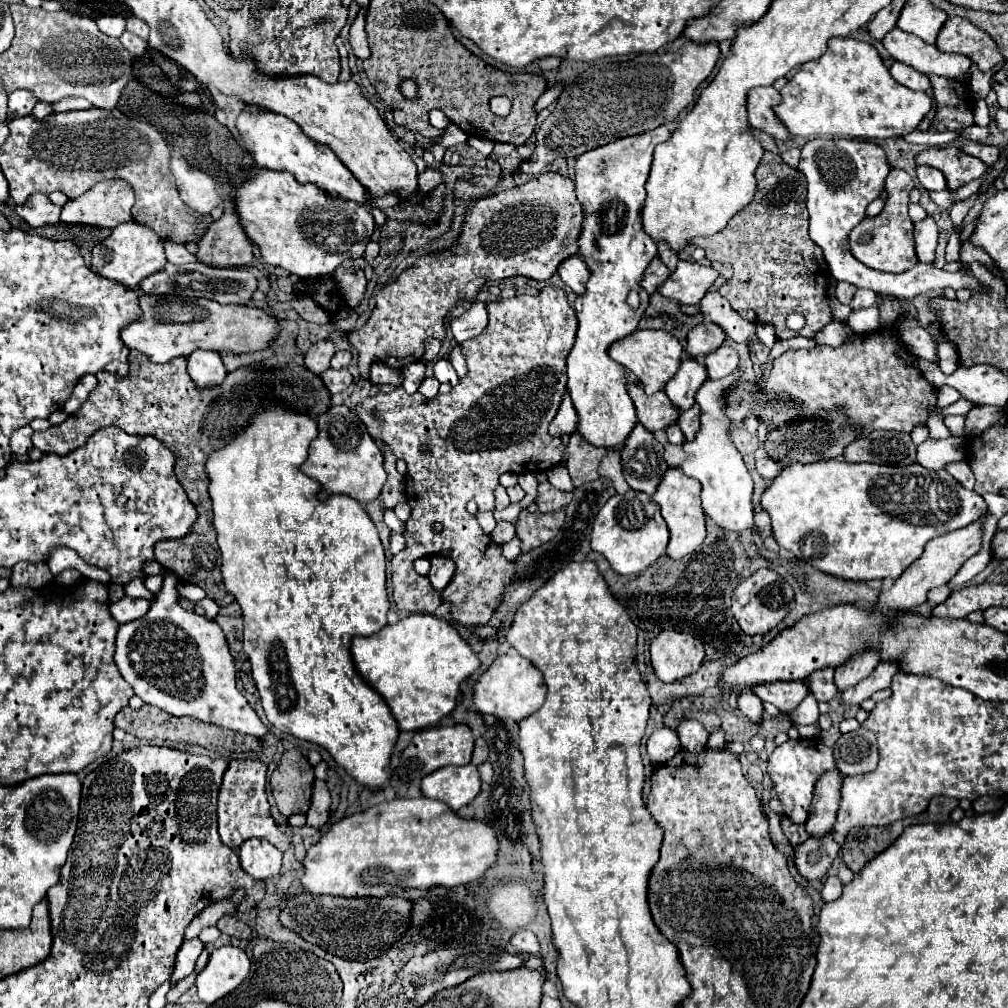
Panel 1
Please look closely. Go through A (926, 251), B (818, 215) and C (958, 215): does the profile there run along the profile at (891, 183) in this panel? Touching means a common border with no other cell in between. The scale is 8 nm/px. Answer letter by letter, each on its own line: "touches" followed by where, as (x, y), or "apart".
A: touches (914, 244)
B: touches (865, 264)
C: apart

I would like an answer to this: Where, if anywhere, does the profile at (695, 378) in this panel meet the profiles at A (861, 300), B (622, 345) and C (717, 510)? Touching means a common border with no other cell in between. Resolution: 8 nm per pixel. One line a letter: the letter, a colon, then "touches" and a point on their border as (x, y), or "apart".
A: apart
B: touches (674, 373)
C: touches (698, 389)

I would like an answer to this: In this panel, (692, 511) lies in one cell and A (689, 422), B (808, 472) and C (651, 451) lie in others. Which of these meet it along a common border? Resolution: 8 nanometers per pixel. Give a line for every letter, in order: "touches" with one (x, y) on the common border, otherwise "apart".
A: apart
B: apart
C: touches (660, 481)

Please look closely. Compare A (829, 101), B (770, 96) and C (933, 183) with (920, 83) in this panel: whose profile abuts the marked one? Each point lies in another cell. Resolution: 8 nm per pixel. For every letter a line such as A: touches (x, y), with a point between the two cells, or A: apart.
A: touches (903, 84)
B: apart
C: apart

